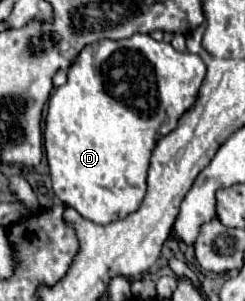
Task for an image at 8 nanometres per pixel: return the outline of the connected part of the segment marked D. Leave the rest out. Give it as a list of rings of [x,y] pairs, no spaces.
[[[148,34],[88,44],[68,68],[68,82],[56,88],[48,100],[44,148],[54,194],[96,224],[110,224],[138,210],[146,194],[150,150],[162,134],[174,130],[178,118],[194,104],[204,76],[206,66],[198,54],[176,52],[172,44],[156,42]]]

